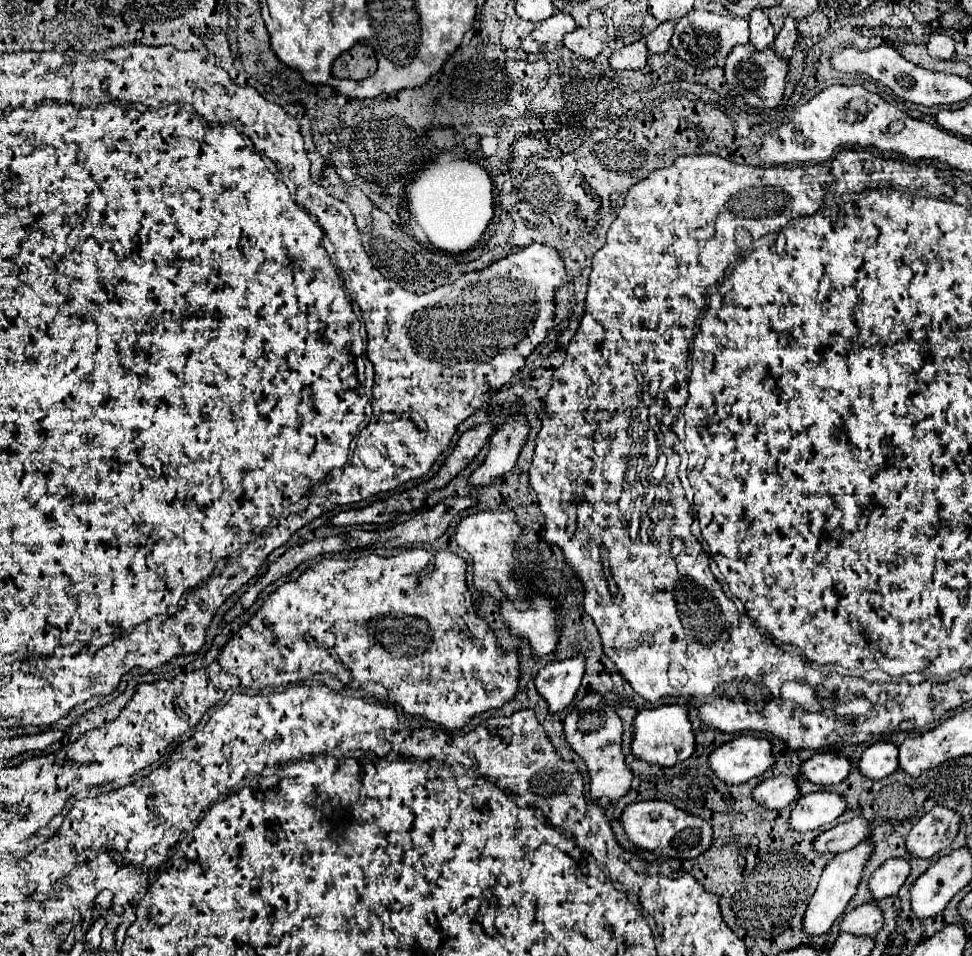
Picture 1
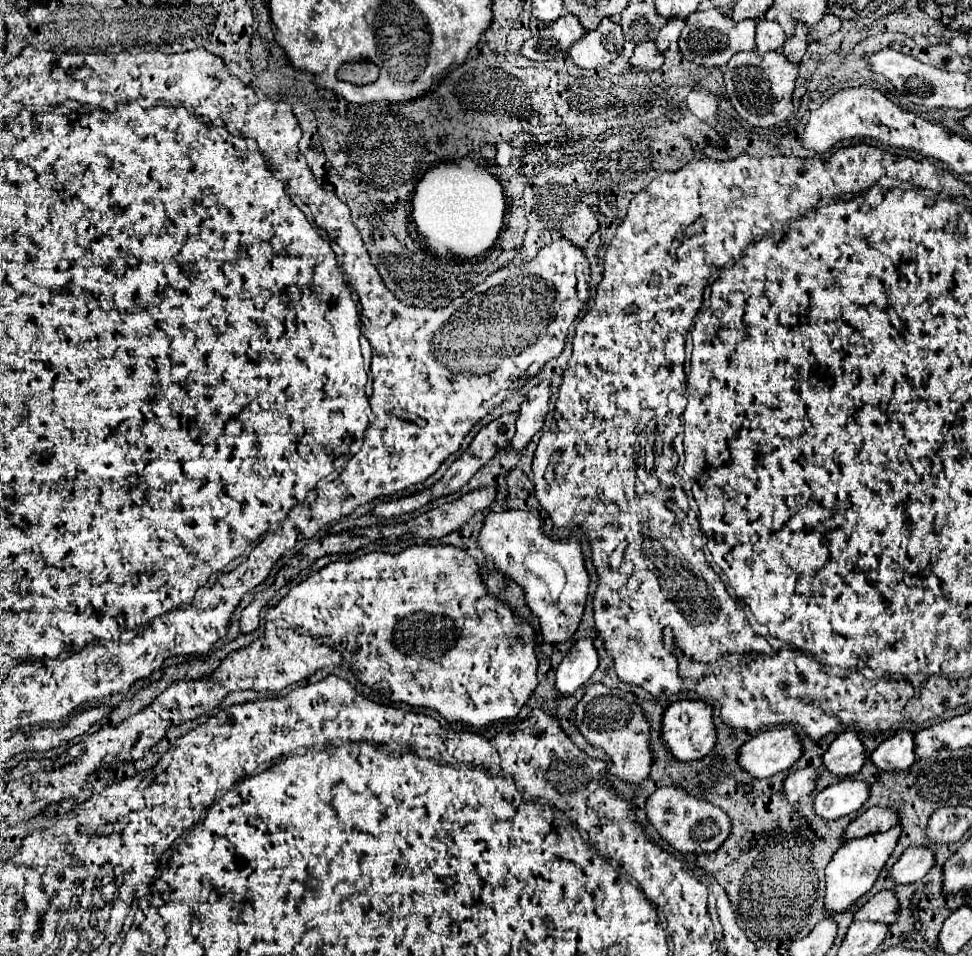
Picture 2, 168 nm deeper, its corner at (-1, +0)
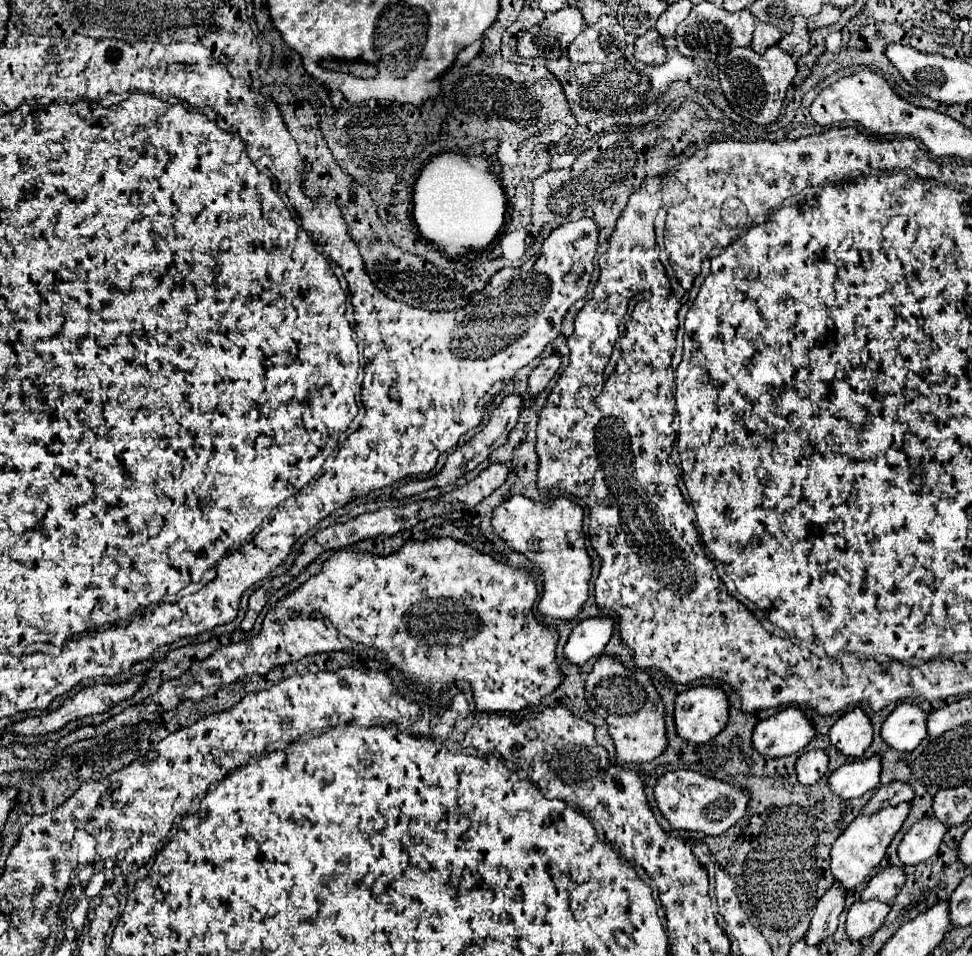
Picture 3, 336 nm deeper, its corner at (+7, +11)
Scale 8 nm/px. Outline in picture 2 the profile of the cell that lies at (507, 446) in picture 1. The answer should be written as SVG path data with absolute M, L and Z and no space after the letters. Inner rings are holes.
M541 382L539 386L531 388L527 400L519 408L519 418L517 418L517 432L511 442L511 450L521 452L535 432L543 428L545 416L547 416L547 402L549 402L549 384Z

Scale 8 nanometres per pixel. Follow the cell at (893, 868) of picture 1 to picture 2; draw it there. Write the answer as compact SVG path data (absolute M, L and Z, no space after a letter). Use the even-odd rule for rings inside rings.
M907 848L891 866L891 880L895 884L911 884L921 880L933 866L933 852L929 848Z

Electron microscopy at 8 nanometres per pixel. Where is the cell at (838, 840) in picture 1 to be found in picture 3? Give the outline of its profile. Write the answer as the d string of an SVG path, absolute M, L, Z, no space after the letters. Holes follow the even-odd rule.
M893 781L889 785L881 785L875 795L869 799L869 803L863 807L861 815L867 815L867 813L875 813L883 807L893 807L893 805L899 805L903 801L911 801L915 797L913 793L913 787L903 783L903 781Z

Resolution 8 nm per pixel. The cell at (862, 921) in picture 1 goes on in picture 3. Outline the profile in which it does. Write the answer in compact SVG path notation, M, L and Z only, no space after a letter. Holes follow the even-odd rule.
M889 867L879 871L865 887L861 899L869 901L869 899L879 899L879 901L887 901L891 903L895 899L895 895L901 891L901 887L905 885L905 871L899 867Z

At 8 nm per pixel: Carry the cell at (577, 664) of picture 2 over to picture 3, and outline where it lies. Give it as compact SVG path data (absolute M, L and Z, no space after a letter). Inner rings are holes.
M589 617L579 625L575 625L565 645L567 661L583 665L591 657L601 655L613 635L613 629L615 629L613 617Z

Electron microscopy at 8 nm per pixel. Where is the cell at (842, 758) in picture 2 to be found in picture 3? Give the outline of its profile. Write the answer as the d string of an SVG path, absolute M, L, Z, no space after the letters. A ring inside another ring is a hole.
M855 707L835 721L829 731L829 739L843 755L857 759L873 741L871 719L861 707Z

